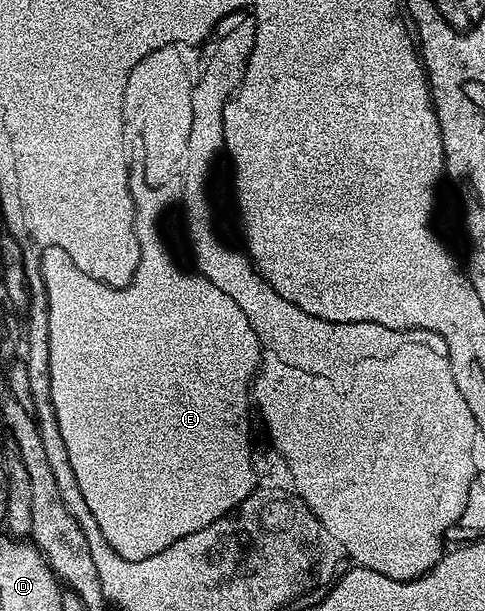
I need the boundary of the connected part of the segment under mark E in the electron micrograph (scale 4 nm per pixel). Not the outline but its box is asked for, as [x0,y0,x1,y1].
[45,201,259,560]

